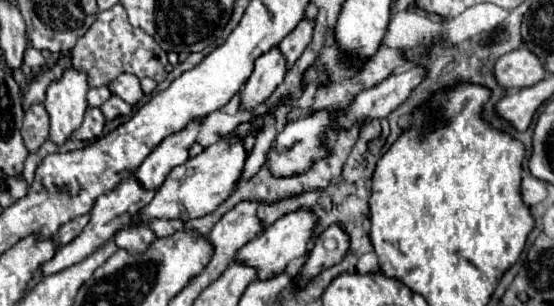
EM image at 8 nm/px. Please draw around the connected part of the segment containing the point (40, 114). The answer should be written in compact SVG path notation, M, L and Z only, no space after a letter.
M36 102L28 106L26 116L24 116L24 126L22 126L22 136L26 142L26 148L30 152L38 150L44 140L48 138L48 112L42 102Z

